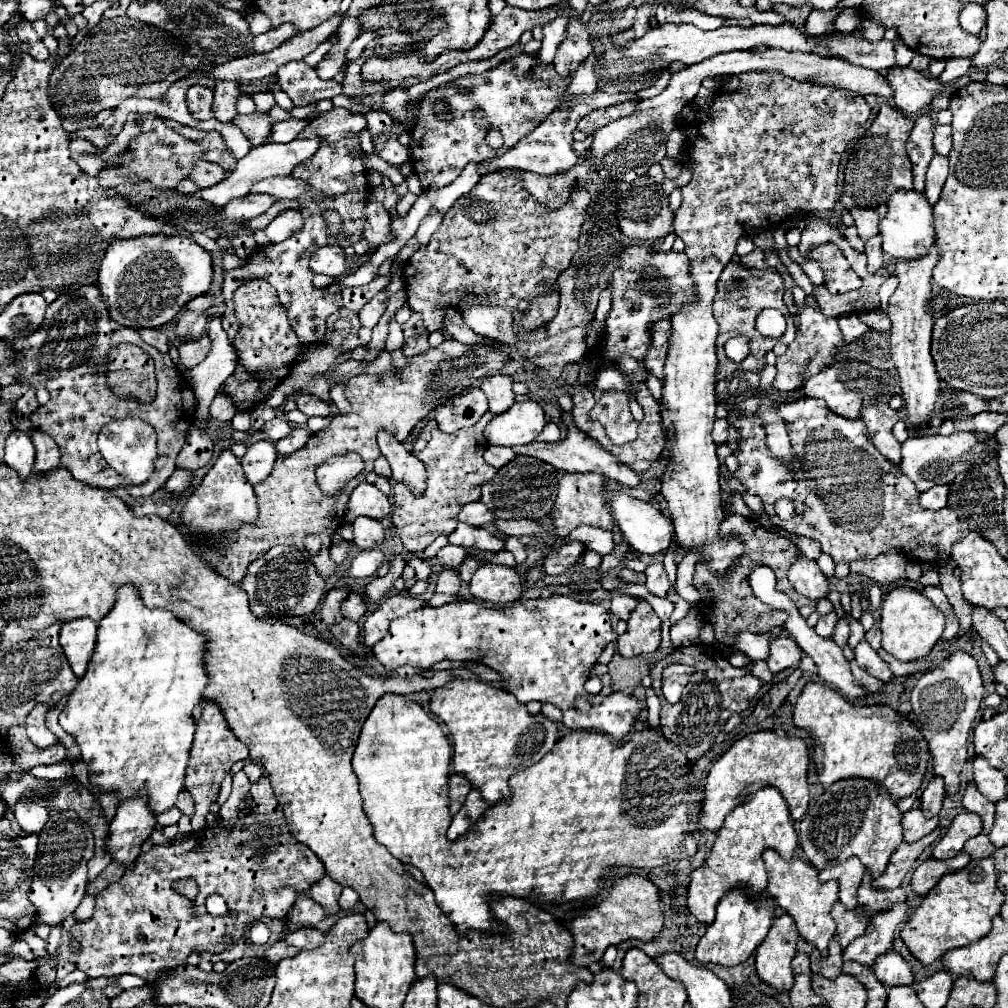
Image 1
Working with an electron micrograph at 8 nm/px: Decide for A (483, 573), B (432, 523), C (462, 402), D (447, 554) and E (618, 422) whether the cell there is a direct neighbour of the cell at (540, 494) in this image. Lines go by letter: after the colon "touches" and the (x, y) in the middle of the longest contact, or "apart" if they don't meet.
A: apart
B: touches (484, 483)
C: apart
D: apart
E: apart

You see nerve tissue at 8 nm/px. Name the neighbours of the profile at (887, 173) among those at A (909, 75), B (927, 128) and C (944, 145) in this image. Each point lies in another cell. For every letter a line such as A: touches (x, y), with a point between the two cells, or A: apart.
A: touches (900, 110)
B: touches (908, 155)
C: apart

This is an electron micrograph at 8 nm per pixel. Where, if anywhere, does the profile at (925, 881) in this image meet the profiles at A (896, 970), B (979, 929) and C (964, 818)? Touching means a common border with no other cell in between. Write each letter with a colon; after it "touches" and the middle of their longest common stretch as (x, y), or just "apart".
A: apart
B: touches (945, 874)
C: touches (946, 858)

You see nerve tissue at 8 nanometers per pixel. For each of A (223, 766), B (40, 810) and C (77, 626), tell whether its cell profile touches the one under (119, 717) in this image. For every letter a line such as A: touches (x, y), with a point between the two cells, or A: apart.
A: touches (189, 755)
B: apart
C: touches (94, 650)

